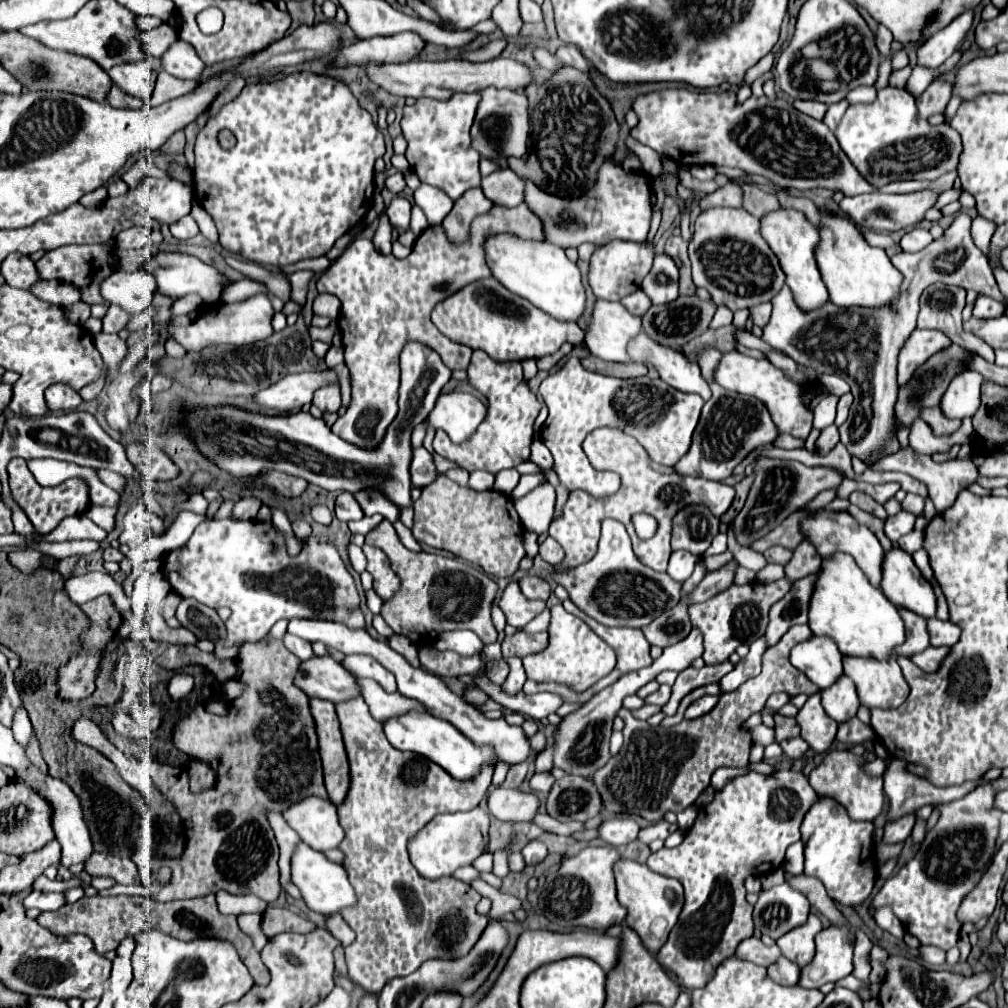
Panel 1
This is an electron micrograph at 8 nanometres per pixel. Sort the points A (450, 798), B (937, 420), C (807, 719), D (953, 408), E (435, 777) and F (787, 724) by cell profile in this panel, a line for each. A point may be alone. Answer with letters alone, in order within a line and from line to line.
A E
B
C
D
F

